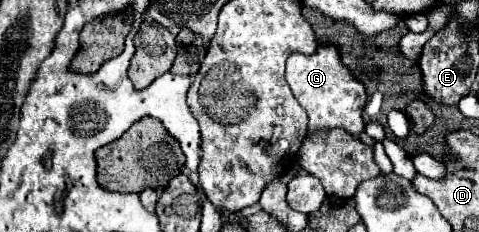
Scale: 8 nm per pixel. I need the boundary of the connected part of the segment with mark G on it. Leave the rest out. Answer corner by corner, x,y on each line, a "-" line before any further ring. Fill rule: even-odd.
318,45
316,53
302,55
292,53
286,61
286,81
298,103
308,111
310,129
334,129
342,127
354,137
364,131
362,109
368,101
364,85
350,73
350,69
340,61
336,45

